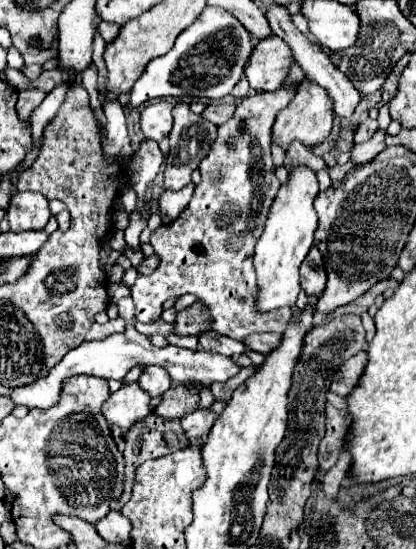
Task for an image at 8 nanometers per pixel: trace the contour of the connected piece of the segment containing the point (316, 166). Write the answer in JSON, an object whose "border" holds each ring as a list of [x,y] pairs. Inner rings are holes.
{"border":[[[292,141],[290,149],[286,151],[284,167],[286,167],[286,169],[292,169],[294,165],[302,165],[302,163],[308,165],[308,167],[312,167],[314,171],[320,171],[320,169],[326,167],[326,163],[322,161],[322,157],[314,155],[306,145],[302,145],[302,143],[298,143],[298,141]]]}

